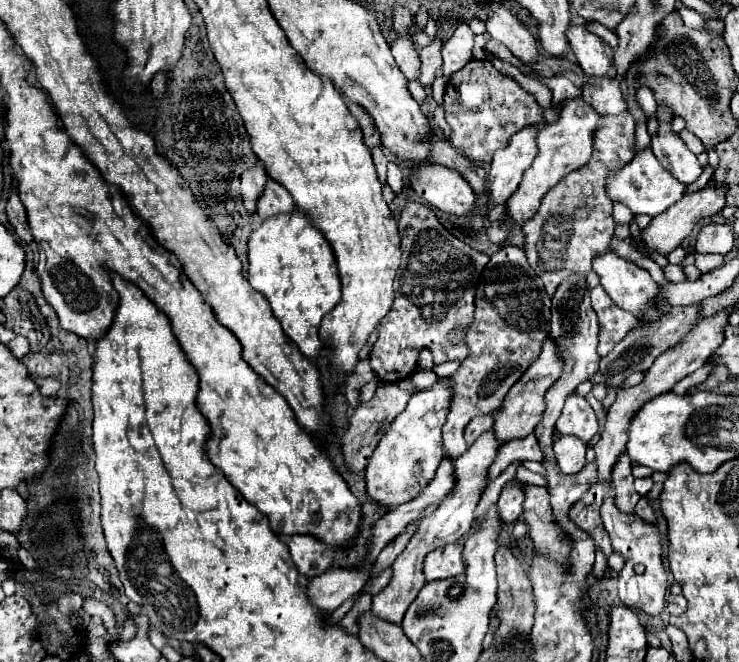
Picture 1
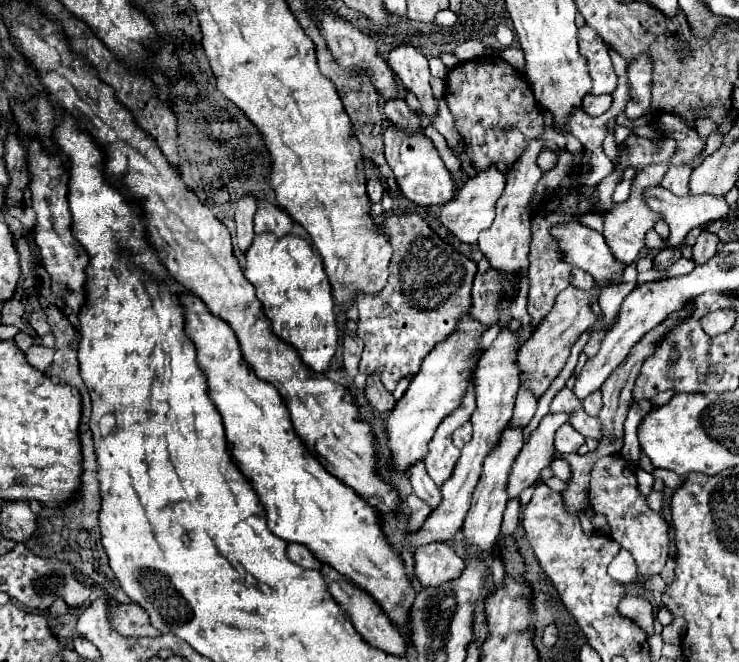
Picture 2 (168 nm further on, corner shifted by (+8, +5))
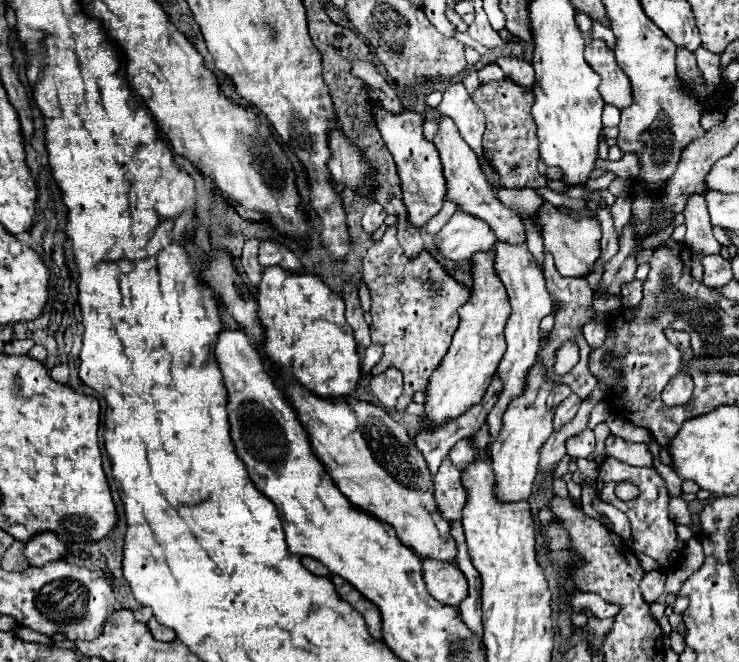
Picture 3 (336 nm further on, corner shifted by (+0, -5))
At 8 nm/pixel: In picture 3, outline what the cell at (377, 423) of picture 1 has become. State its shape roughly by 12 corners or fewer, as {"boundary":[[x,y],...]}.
{"boundary":[[396,368],[372,376],[370,390],[392,410],[402,394]]}

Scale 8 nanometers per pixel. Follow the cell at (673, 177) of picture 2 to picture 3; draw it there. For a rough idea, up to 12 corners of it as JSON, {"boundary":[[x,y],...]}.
{"boundary":[[704,194],[688,198],[684,244],[700,258],[720,254]]}

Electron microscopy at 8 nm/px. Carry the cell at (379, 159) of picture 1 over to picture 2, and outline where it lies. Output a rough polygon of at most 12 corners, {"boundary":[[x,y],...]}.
{"boundary":[[372,176],[368,180],[368,194],[378,202],[384,192],[384,182]]}

